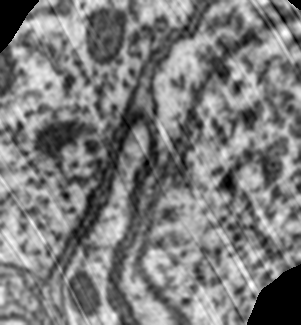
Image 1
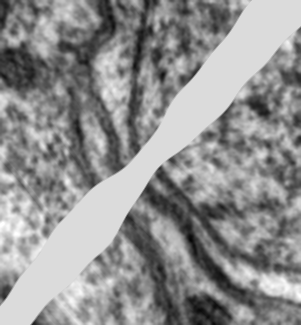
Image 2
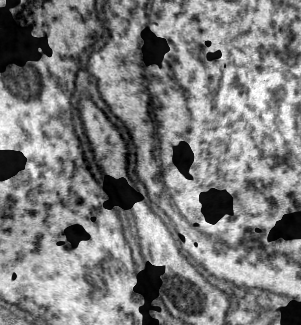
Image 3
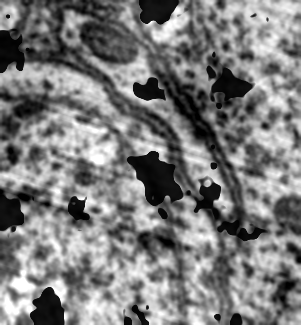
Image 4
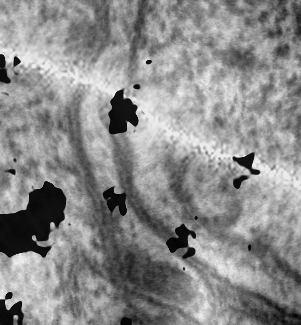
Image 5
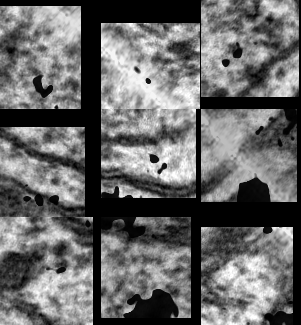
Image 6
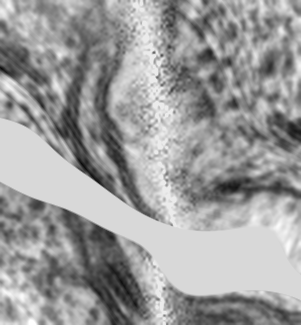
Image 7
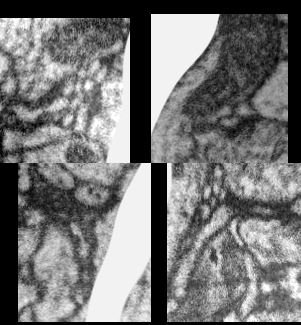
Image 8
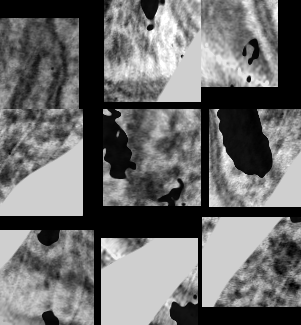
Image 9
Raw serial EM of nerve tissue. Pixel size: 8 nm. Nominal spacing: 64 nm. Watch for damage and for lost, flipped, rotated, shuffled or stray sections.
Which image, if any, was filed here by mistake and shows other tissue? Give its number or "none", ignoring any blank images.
8

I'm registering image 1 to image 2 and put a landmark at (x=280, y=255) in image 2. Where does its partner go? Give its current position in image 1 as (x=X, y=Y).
(x=182, y=294)

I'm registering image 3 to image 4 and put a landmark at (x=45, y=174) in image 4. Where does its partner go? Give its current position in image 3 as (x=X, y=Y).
(x=255, y=170)

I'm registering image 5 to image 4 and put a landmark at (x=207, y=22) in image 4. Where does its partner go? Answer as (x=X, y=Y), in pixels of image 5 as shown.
(x=71, y=297)

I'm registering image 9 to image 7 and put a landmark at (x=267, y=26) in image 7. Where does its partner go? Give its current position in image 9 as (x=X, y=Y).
(x=3, y=151)

